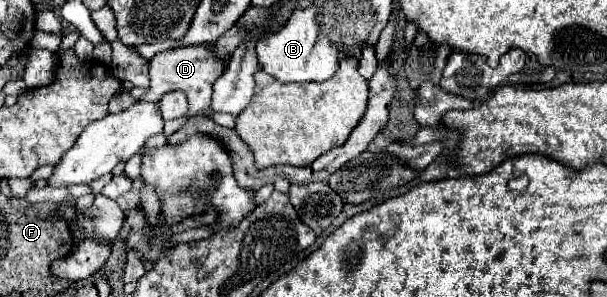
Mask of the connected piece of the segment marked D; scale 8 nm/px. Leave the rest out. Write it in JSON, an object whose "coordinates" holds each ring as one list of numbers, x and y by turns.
{"coordinates":[[181,46,159,52,153,60,149,60,149,80,155,90,153,100,161,100,161,96,169,90,183,90,189,98,189,116,205,112,211,104,211,86,223,74,223,68,223,62,207,46]]}

